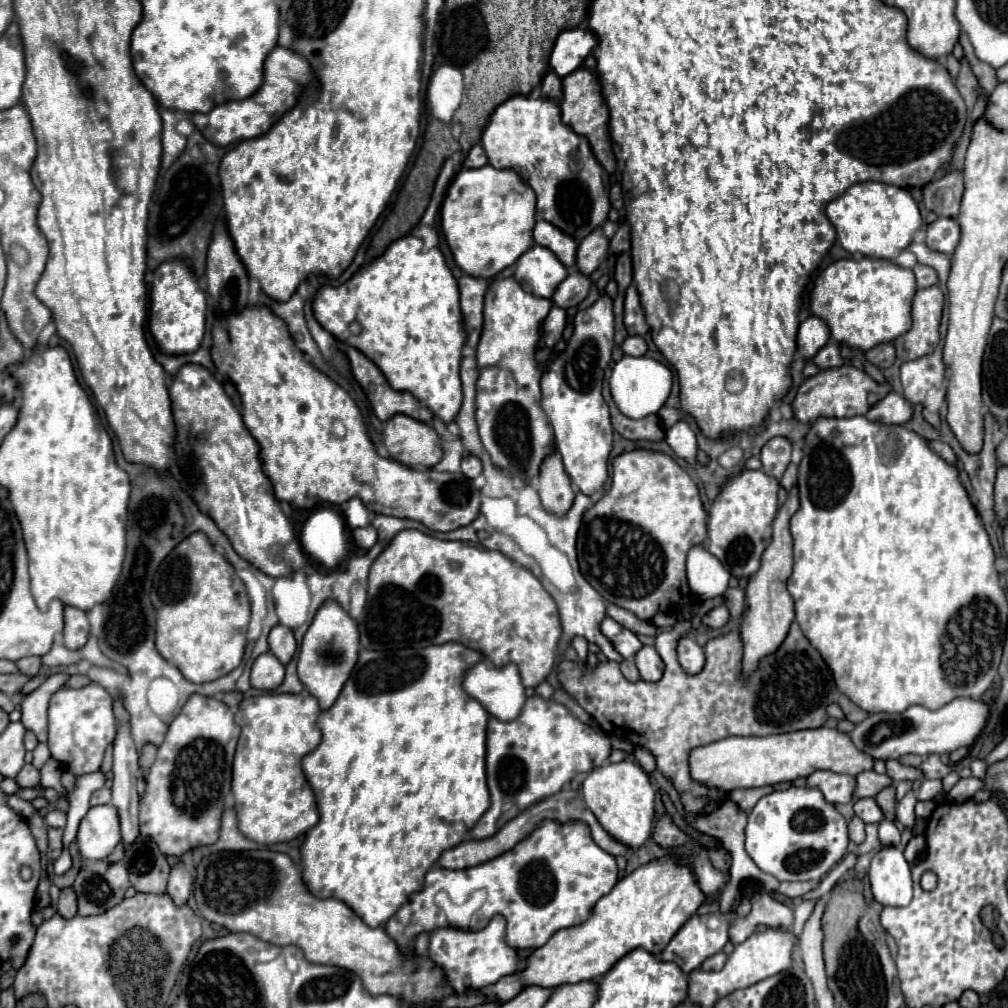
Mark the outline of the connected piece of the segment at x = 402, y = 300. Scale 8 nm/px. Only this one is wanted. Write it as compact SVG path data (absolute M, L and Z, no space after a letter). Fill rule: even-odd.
M414 235L400 237L388 245L388 249L354 273L346 283L332 287L324 285L312 303L316 321L330 331L338 341L356 347L366 353L386 375L388 383L398 391L410 391L418 401L424 401L430 411L444 423L454 421L462 405L460 385L460 361L466 333L462 333L462 313L458 305L458 283L446 267L440 249L424 249L422 239Z

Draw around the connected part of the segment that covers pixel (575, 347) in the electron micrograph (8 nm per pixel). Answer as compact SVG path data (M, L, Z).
M602 295L592 307L578 311L574 317L574 331L566 349L554 359L540 379L542 409L554 429L556 449L562 453L566 473L572 483L586 495L604 493L608 479L608 457L612 449L612 425L608 405L602 397L604 371L612 361L614 347L614 315L612 299Z

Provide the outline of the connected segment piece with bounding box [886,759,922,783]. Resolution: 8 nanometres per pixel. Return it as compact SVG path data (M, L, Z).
M888 759L888 761L886 761L886 769L888 769L888 775L890 775L896 783L898 783L898 781L904 781L904 779L912 779L912 781L922 779L922 775L920 775L918 769L906 767L906 765L898 763L896 759Z

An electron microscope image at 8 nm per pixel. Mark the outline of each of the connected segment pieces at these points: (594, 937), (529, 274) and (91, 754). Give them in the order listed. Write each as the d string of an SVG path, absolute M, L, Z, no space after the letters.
M672 855L642 865L618 881L614 889L596 903L588 921L554 933L544 947L536 949L528 957L528 967L522 973L502 977L502 981L484 989L484 993L494 995L500 1001L510 1001L528 985L558 987L564 983L602 977L618 959L638 947L650 953L660 953L704 901L706 899L696 885L694 871L684 865L676 865Z
M532 245L514 267L514 277L522 289L544 299L552 299L554 289L566 279L568 273L558 257L542 245Z
M90 683L82 689L60 687L48 705L48 747L52 757L74 775L86 775L100 769L108 743L116 737L112 697L98 685Z

